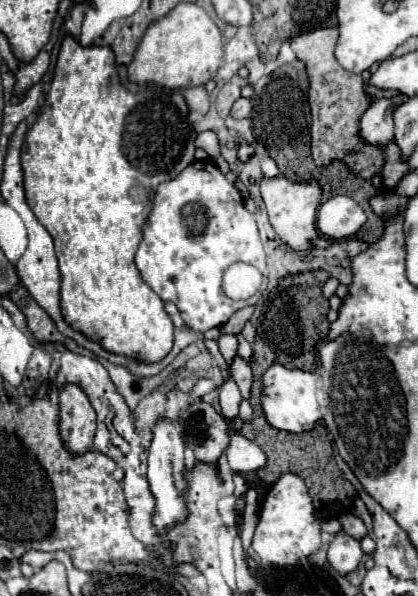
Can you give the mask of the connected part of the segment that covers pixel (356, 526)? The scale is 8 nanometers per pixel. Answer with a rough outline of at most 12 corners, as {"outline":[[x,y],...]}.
{"outline":[[353,514],[339,518],[343,532],[361,540],[367,534],[363,520]]}

